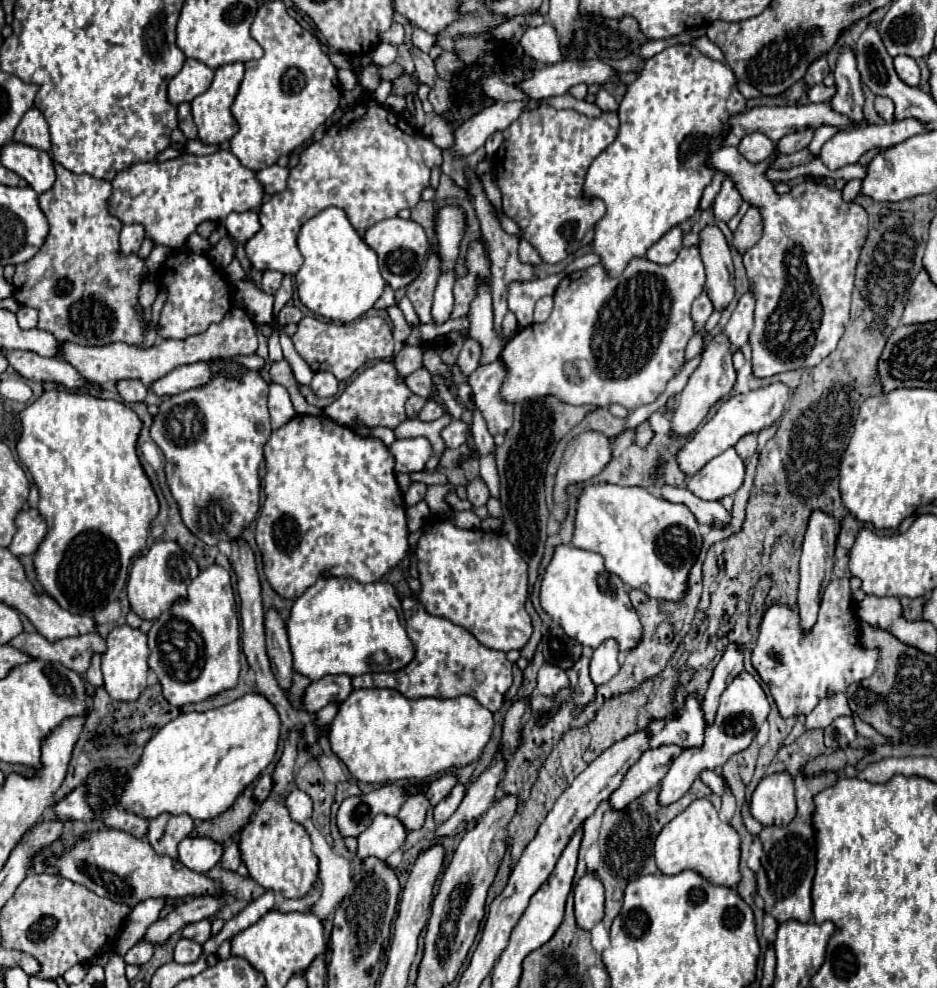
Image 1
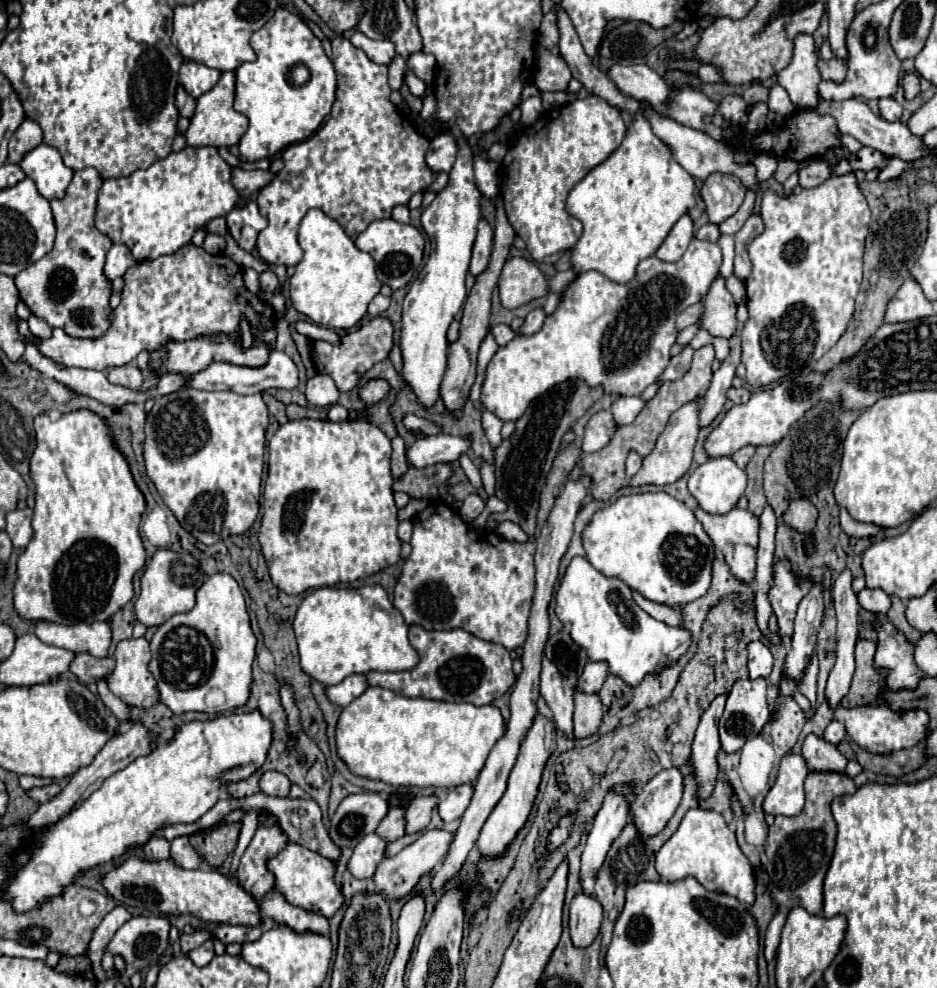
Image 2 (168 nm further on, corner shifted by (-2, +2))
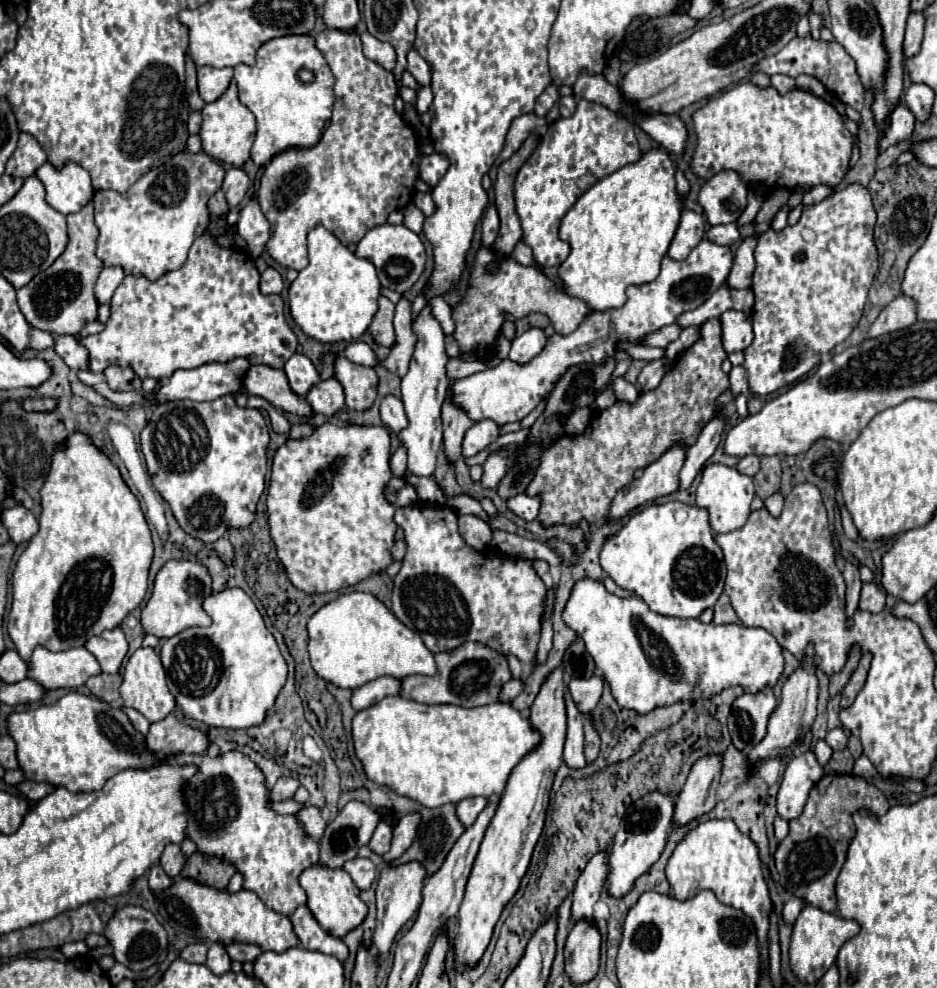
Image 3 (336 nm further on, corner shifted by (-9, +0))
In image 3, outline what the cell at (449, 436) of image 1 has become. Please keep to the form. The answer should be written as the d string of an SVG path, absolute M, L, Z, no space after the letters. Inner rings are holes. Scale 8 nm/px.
M388 395L382 405L380 405L380 417L384 421L384 425L388 425L392 431L400 433L402 429L408 427L408 417L406 417L406 411L404 411L404 405L400 399Z

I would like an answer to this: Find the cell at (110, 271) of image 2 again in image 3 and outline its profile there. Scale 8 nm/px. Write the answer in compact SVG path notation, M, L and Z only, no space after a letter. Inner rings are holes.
M104 267L96 281L96 299L98 303L110 303L114 291L124 281L126 273L122 267Z

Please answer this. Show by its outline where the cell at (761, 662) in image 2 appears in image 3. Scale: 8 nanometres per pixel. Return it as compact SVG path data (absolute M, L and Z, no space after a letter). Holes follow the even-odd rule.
M582 577L576 581L562 619L572 631L576 631L584 639L586 651L592 655L606 683L610 683L612 695L616 697L618 705L634 709L638 713L648 713L652 711L652 707L676 703L682 699L700 699L700 695L712 697L730 685L742 685L744 691L756 693L766 685L774 687L784 669L782 647L768 631L760 627L714 625L714 623L704 625L698 619L666 617L654 613L638 597L622 599L608 593L600 579Z

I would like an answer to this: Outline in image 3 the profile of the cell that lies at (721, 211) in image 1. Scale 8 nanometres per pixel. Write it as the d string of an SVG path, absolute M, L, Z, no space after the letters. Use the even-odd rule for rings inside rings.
M724 169L708 179L700 189L700 205L710 225L732 223L746 209L748 183L740 177L738 171Z

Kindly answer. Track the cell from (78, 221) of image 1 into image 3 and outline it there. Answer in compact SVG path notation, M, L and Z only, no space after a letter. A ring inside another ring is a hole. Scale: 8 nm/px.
M90 199L78 213L66 217L68 223L68 247L66 251L36 279L18 289L18 305L30 323L58 335L78 335L86 323L98 319L98 301L94 295L94 285L98 281L104 263L96 257L98 227L94 223L94 201Z

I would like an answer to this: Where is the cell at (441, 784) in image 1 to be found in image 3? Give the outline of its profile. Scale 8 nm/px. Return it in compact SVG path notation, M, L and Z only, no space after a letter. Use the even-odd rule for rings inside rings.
M412 811L412 813L406 813L404 817L400 817L398 825L394 827L392 847L390 847L390 851L384 855L384 861L394 861L394 859L398 859L398 857L412 845L420 821L422 821L422 817L420 817L418 811Z

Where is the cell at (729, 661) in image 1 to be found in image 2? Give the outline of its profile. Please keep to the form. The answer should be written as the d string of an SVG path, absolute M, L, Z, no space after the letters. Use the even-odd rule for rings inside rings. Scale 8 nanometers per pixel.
M719 695L701 717L701 723L697 727L697 735L693 741L691 757L689 757L691 775L697 781L697 797L701 799L711 797L719 775L717 753L721 749L721 743L719 743L717 723L723 715L723 709L725 709L725 695Z

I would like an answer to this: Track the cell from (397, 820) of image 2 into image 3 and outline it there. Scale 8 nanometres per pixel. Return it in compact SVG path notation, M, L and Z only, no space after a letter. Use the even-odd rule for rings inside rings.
M382 821L382 823L376 827L374 837L370 839L368 847L370 847L372 851L376 851L378 855L384 855L384 853L390 849L390 843L392 843L392 833L394 833L392 825L388 825L386 821Z

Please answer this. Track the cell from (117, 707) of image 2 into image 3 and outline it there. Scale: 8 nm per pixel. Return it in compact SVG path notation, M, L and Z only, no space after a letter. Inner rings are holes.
M122 707L122 711L128 715L128 719L132 721L132 725L134 725L142 735L148 733L150 723L148 723L148 719L144 719L144 715L140 715L136 709L128 709L128 707Z

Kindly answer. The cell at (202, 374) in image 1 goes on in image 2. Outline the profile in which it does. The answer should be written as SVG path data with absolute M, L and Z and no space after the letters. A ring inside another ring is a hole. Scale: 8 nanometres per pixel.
M273 349L269 353L269 361L265 367L251 369L251 367L239 367L231 363L211 363L207 369L191 377L189 387L205 389L205 391L235 391L239 395L253 395L253 393L263 393L267 389L295 389L297 383L299 383L299 371L293 359L287 353Z

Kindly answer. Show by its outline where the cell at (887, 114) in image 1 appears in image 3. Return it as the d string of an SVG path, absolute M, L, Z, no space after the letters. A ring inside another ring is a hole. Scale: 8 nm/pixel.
M896 105L892 109L892 113L888 115L888 127L886 127L884 135L882 135L878 151L886 151L890 145L910 139L912 129L914 129L914 115L910 113L908 107Z

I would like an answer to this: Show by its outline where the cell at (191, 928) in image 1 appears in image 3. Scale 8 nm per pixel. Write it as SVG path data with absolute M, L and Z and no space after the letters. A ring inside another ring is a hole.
M192 943L192 945L186 945L180 953L180 957L188 963L206 963L206 943Z

